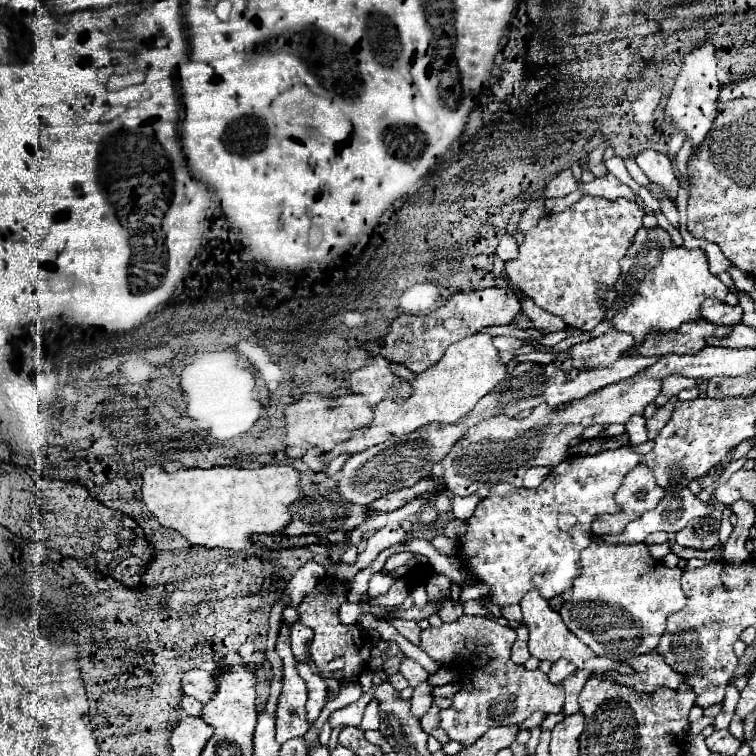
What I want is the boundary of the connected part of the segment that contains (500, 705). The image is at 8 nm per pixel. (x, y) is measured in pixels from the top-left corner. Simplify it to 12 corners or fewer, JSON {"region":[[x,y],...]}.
{"region":[[460,616],[420,648],[458,670],[440,728],[488,728],[562,712],[562,684],[510,660],[514,628]]}

